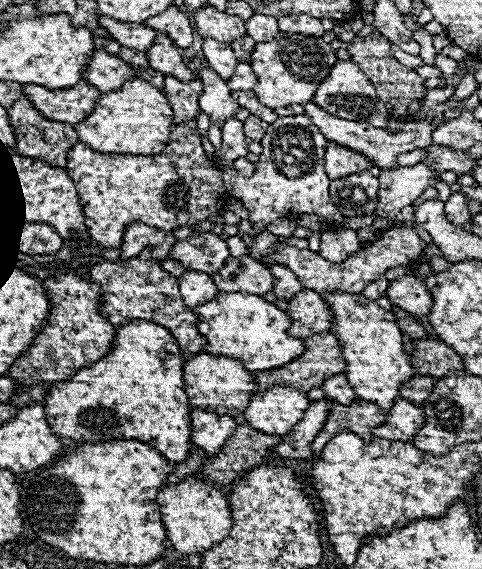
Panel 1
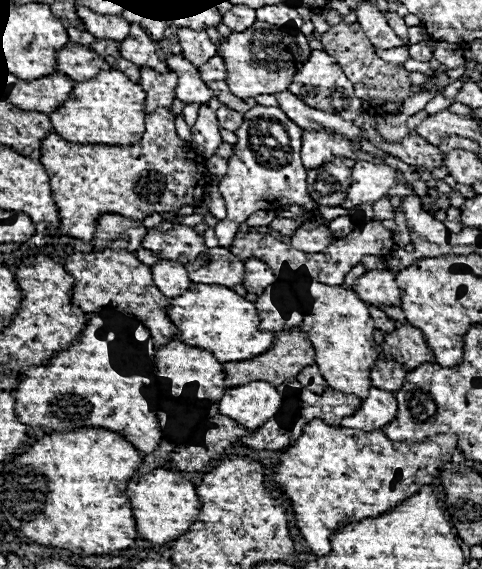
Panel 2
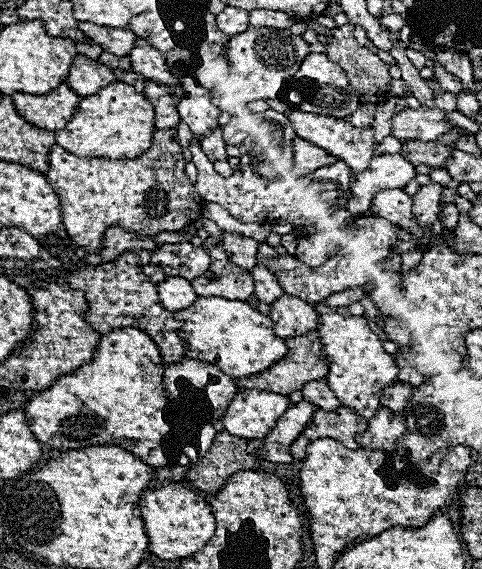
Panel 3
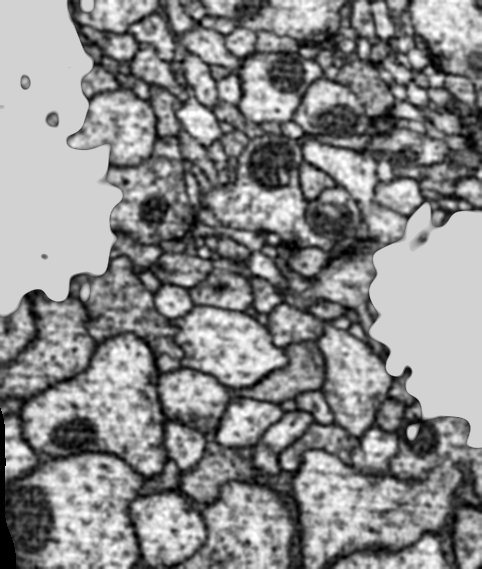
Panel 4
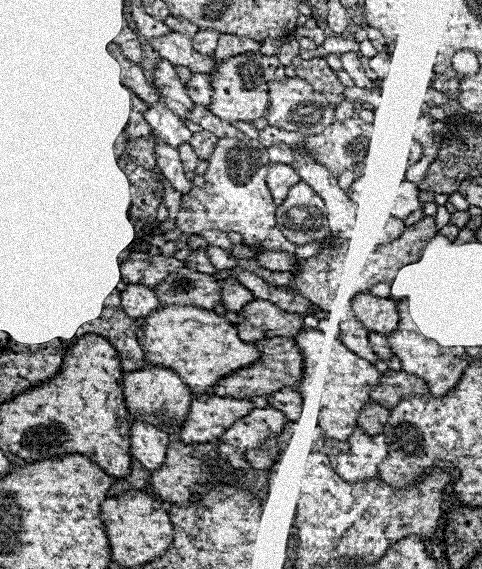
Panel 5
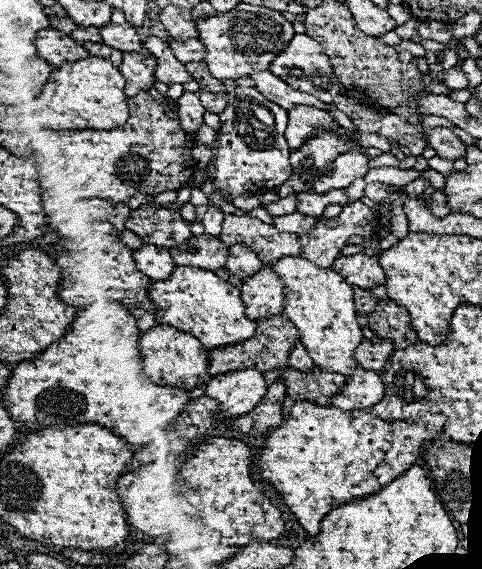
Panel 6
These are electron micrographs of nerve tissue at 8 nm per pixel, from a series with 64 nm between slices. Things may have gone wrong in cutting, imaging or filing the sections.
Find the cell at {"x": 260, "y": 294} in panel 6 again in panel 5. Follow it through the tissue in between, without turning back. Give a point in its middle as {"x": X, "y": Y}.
{"x": 262, "y": 319}

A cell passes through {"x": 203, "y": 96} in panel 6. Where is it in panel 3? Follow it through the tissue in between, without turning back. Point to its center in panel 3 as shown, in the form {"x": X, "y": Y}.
{"x": 235, "y": 132}

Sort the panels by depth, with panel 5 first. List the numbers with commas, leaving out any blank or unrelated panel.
5, 4, 3, 1, 2, 6

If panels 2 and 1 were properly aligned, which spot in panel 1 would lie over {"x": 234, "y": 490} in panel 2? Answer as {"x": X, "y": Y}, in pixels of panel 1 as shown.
{"x": 260, "y": 498}

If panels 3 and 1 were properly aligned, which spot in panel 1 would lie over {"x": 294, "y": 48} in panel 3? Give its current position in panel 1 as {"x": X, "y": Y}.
{"x": 325, "y": 56}

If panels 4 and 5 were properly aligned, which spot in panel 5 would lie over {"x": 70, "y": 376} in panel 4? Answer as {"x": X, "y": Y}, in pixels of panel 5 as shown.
{"x": 37, "y": 379}

